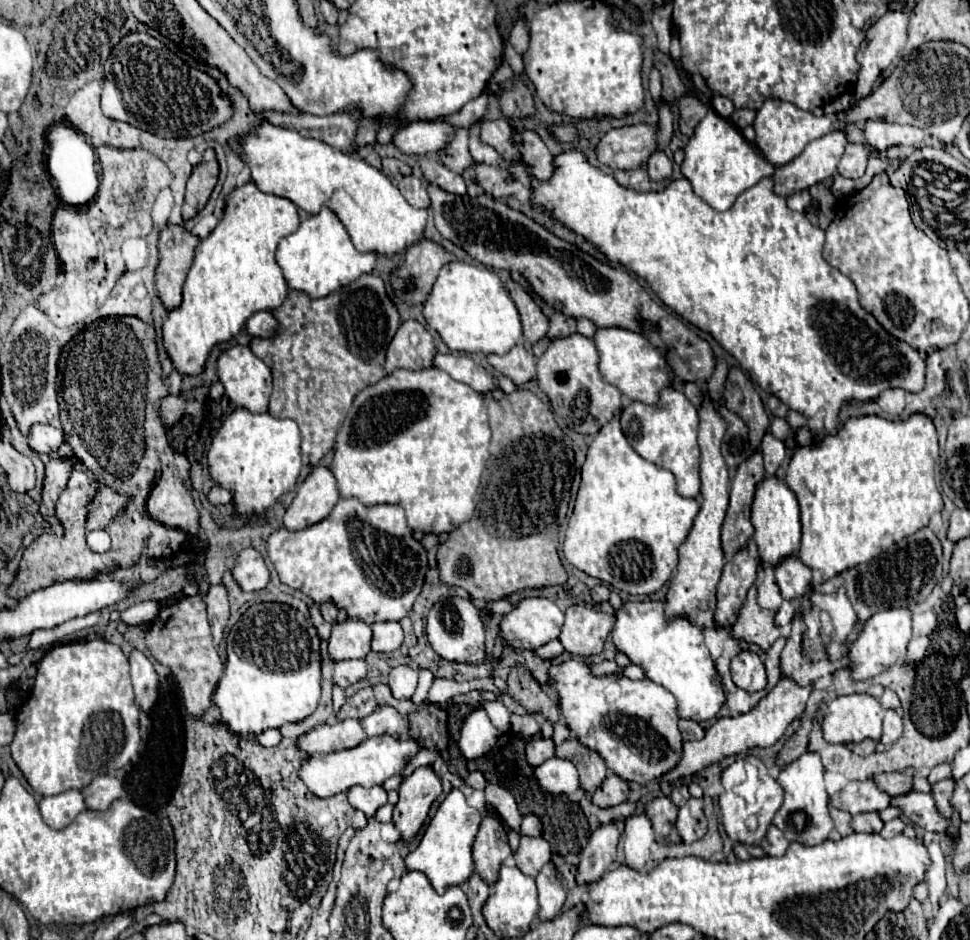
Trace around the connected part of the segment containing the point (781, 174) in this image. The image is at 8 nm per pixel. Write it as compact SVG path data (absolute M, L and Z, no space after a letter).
M835 130L835 132L829 132L829 134L809 142L797 158L793 158L791 162L787 162L785 166L775 170L775 192L781 196L789 196L793 192L805 190L817 182L823 182L825 178L831 178L837 170L837 162L841 160L847 144L849 144L849 140L847 140L845 130Z

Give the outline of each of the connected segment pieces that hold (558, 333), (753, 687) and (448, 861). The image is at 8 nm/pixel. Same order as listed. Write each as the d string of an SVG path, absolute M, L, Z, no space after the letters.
M553 314L551 322L549 322L549 330L547 330L547 338L555 340L555 338L563 338L563 336L571 336L575 332L575 320L565 316L565 314Z
M739 652L735 660L731 660L731 676L733 682L749 694L767 686L765 666L755 652Z
M453 788L447 794L447 798L441 802L437 814L431 818L419 846L405 858L407 868L423 872L439 894L443 894L451 886L459 886L461 882L469 880L469 876L473 874L471 848L473 848L473 840L479 830L481 818L483 818L481 812L467 804L463 792Z

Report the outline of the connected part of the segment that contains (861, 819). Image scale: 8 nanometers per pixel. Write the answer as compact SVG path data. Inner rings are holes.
M869 812L869 814L857 814L853 816L853 828L857 832L881 832L883 822L879 818L877 812Z

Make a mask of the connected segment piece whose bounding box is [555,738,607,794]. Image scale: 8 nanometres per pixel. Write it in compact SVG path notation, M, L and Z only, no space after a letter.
M569 738L561 746L557 746L555 758L565 758L575 764L575 768L579 770L579 786L587 794L595 792L595 788L599 788L599 784L605 780L607 766L603 758L587 746L579 744L575 738Z

